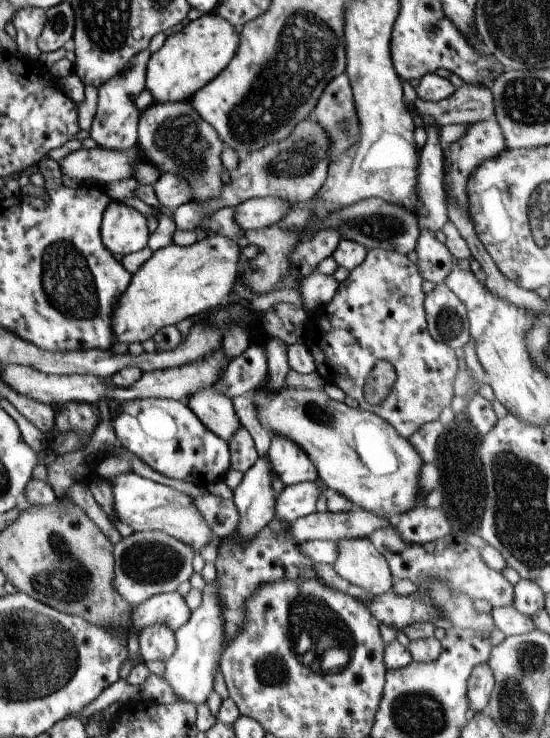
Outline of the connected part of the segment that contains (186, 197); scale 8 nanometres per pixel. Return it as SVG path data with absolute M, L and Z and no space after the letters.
M161 174L153 185L154 193L161 206L168 210L176 210L192 201L192 188L185 178L176 174Z

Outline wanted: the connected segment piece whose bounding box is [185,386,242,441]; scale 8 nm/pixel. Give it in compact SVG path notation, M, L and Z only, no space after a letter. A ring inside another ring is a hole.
M213 386L192 394L185 404L188 404L188 408L208 430L225 441L230 440L236 434L236 430L242 428L232 399L216 392Z

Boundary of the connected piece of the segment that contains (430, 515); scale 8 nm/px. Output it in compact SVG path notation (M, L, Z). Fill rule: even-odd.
M420 508L400 514L396 532L404 544L428 544L450 534L450 522L444 508Z

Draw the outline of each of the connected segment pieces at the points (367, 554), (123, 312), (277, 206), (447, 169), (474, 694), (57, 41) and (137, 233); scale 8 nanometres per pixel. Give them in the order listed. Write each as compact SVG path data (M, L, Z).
M365 539L337 542L338 556L334 561L336 573L370 594L392 592L392 574L388 561Z
M217 234L197 240L188 247L172 243L153 253L132 275L126 292L112 310L114 343L152 340L158 330L225 303L240 278L239 270L244 261L239 255L242 245L239 241Z
M281 197L253 198L234 208L234 222L242 230L260 230L278 224L290 214L292 203Z
M495 120L480 121L466 125L464 136L460 140L456 140L456 142L452 142L452 144L443 148L445 191L447 192L447 196L450 196L452 200L456 200L456 204L466 214L469 214L468 192L466 192L468 180L476 172L476 168L480 168L480 164L486 164L488 160L500 156L504 150L508 150L508 146L506 146L502 128L500 128L500 124Z
M489 663L480 664L472 670L468 680L468 714L486 711L492 698L495 678Z
M68 1L48 8L46 18L37 42L41 53L62 49L74 36L74 10Z
M111 201L102 219L102 242L112 254L130 254L147 247L146 217L124 202Z

